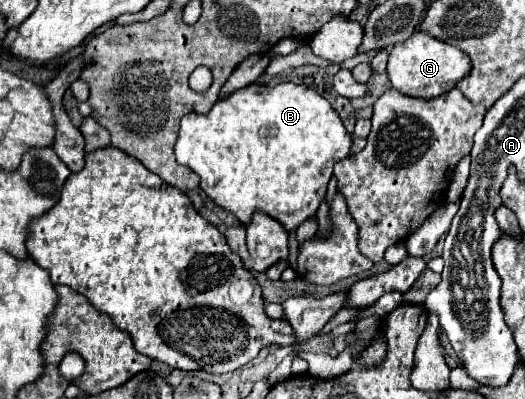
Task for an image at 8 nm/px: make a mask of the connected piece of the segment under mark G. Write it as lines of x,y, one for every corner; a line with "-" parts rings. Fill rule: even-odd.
423,31
413,33
413,37
409,37
405,43
395,45
389,53
389,65
387,65
389,81
399,93
409,95
409,97
435,99
455,89
457,81
461,81
469,73
471,73
471,61
465,53
461,53
453,45
445,45
443,41
429,37

